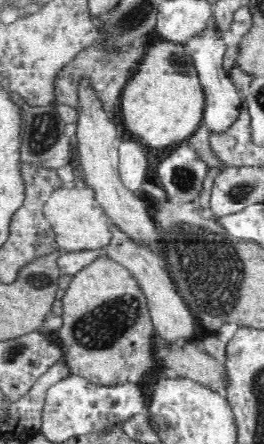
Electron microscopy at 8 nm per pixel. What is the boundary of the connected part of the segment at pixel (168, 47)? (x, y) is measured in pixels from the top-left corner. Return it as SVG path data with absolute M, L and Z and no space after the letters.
M170 38L169 41L155 39L151 47L148 47L147 43L145 53L142 53L136 64L139 64L137 75L129 81L125 91L120 91L120 120L125 125L127 136L138 140L138 143L147 151L149 149L156 149L160 153L172 151L199 129L203 119L203 109L205 109L205 92L197 76L191 53L186 51L184 45L171 41Z

